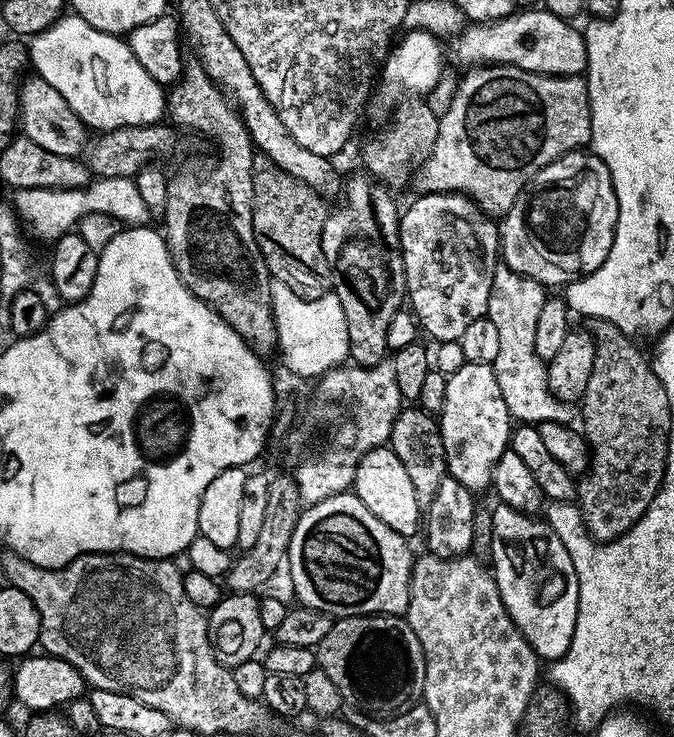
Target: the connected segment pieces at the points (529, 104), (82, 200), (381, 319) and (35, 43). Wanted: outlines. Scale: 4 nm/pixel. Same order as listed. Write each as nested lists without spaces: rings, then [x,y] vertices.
[[[513,64],[472,66],[460,80],[445,112],[439,113],[438,142],[432,157],[414,177],[415,187],[425,192],[455,192],[476,203],[492,218],[503,217],[514,206],[518,194],[529,180],[550,162],[567,152],[583,149],[592,138],[592,111],[588,81],[579,76],[544,76],[527,72]]]
[[[96,178],[85,188],[18,188],[15,189],[14,207],[23,227],[33,237],[55,241],[65,232],[75,229],[87,217],[111,217],[124,226],[144,226],[149,223],[150,211],[138,194],[135,179]]]
[[[363,175],[343,181],[340,205],[325,220],[323,217],[318,248],[323,255],[325,252],[328,256],[336,256],[334,294],[342,302],[342,314],[346,314],[351,363],[372,368],[385,363],[389,355],[386,329],[390,327],[390,318],[401,311],[406,289],[400,249],[400,212],[392,201],[393,193],[371,175]]]
[[[65,14],[59,20],[54,21],[49,28],[38,35],[31,37],[26,51],[31,67],[35,75],[41,76],[66,102],[70,102],[70,110],[82,118],[82,122],[88,125],[89,129],[97,133],[109,132],[122,126],[146,126],[147,124],[159,124],[166,116],[166,92],[162,85],[150,74],[146,74],[142,62],[134,58],[127,39],[119,35],[103,32],[90,22],[86,22],[81,16]]]

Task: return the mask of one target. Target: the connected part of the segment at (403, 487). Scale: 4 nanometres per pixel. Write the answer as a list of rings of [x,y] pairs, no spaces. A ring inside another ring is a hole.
[[[391,447],[375,448],[362,457],[356,467],[356,473],[352,479],[354,494],[374,518],[386,522],[390,530],[405,538],[412,538],[412,535],[419,533],[422,528],[422,509],[418,506],[418,498],[414,494],[414,486],[410,477],[398,462],[398,454],[394,454]]]

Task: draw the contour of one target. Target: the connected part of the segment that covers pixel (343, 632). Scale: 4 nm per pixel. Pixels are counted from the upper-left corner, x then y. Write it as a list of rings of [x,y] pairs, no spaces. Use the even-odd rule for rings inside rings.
[[[403,615],[341,616],[314,651],[318,667],[334,682],[349,709],[388,720],[424,699],[426,658]]]

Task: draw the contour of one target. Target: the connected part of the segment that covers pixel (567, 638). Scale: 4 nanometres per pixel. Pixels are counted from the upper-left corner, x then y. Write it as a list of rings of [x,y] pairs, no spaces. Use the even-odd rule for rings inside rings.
[[[497,503],[493,514],[491,571],[512,625],[544,662],[561,660],[570,650],[578,618],[578,574],[566,546],[548,521]]]

